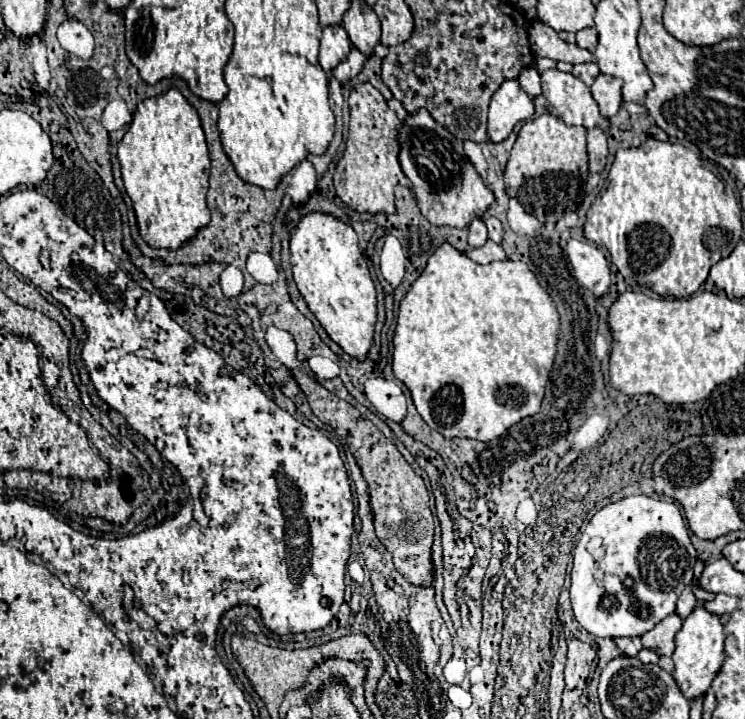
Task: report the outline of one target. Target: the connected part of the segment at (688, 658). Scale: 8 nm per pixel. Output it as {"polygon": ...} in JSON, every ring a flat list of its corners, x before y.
{"polygon":[[696,607,686,619,682,629,676,633,676,651,672,655,672,661,676,665,672,677,676,679,680,691,686,699,696,699,704,695,716,677,718,669,724,663,724,627,718,619,718,615,712,615,704,607]]}

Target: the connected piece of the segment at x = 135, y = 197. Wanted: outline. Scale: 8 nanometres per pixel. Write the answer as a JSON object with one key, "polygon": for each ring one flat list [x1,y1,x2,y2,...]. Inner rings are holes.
{"polygon":[[170,89,168,93,144,99,134,113,134,121,130,123,124,139,118,145,118,159,122,167,122,179,128,197,132,199,132,207,138,219,138,229,142,239,156,249,176,249,180,243,186,243,200,231,200,227,208,225,210,209,206,205,208,191,208,175,210,175,210,157,204,141,204,131,200,125,200,117,194,107,182,97,180,91]]}

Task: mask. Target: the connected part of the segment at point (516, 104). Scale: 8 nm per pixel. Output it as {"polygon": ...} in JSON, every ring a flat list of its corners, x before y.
{"polygon":[[518,79,504,81,492,95,488,111,488,139,502,143,514,129,516,123,526,121,534,115,532,99,520,89]]}

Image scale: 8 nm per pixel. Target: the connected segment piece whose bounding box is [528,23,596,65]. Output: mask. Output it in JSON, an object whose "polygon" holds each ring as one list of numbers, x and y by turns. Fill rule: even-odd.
{"polygon":[[532,23,530,25,530,47,536,57,550,57,554,61,566,61,566,63,596,63,596,55,588,49,580,49,578,45,564,43,552,27,544,23]]}

